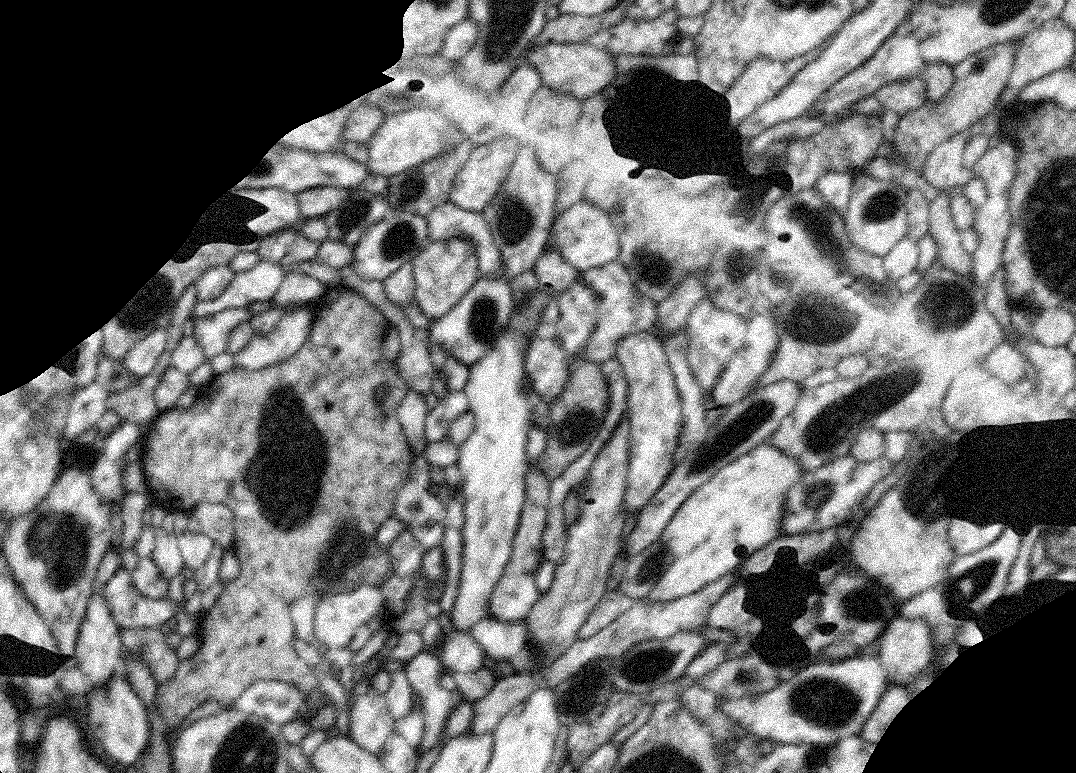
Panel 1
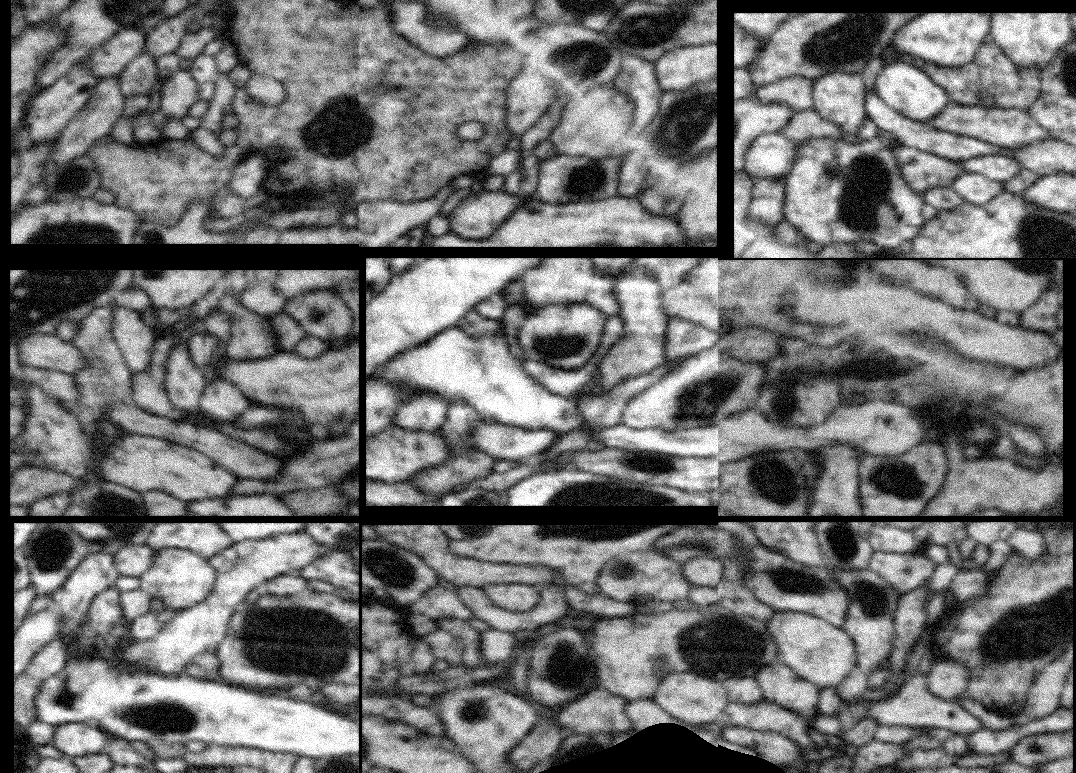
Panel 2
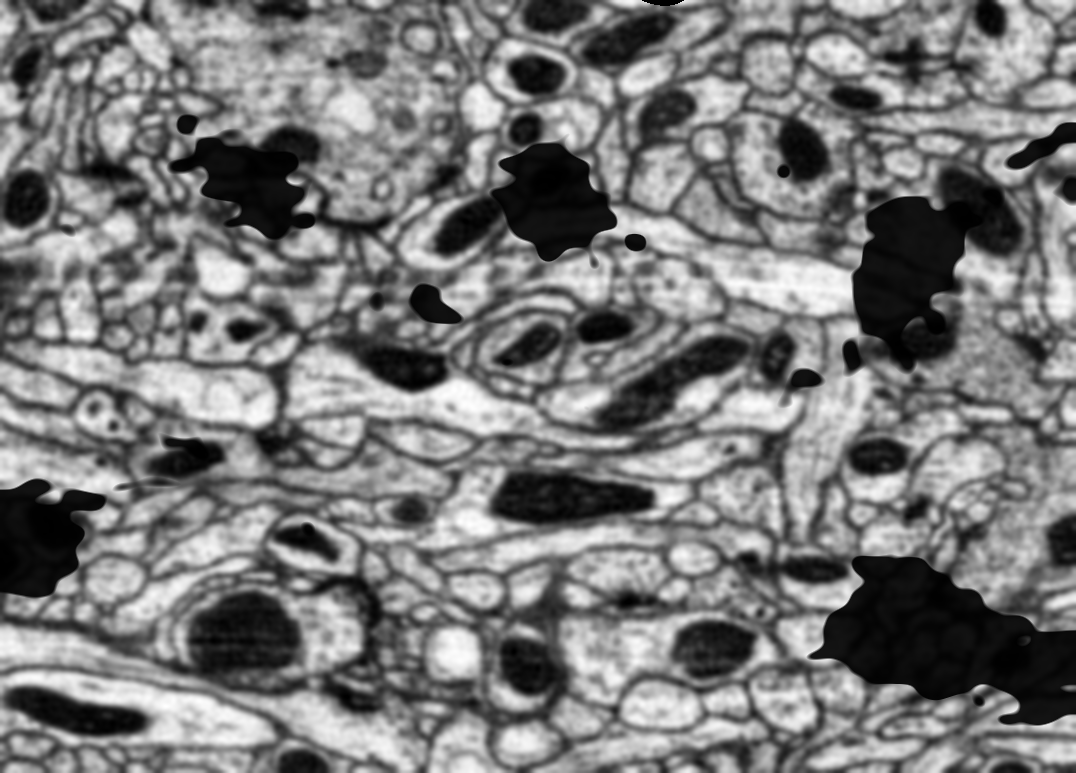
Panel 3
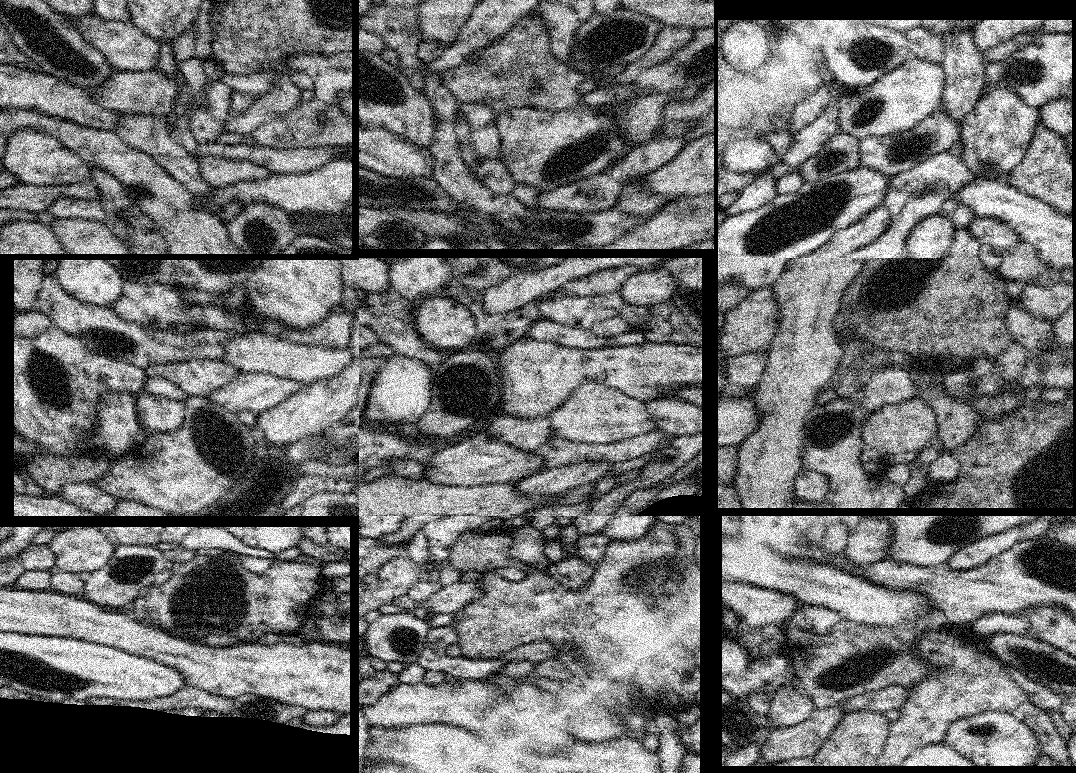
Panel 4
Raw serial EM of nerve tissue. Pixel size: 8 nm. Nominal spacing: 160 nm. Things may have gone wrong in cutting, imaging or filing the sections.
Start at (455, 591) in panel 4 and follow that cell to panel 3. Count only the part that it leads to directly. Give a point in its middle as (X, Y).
(116, 125)

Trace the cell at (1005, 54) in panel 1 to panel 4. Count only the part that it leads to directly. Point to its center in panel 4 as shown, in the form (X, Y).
(895, 434)

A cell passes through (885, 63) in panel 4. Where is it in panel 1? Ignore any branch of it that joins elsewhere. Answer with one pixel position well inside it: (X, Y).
(390, 242)

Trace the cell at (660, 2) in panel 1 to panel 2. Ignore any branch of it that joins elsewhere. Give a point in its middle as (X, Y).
(997, 168)

